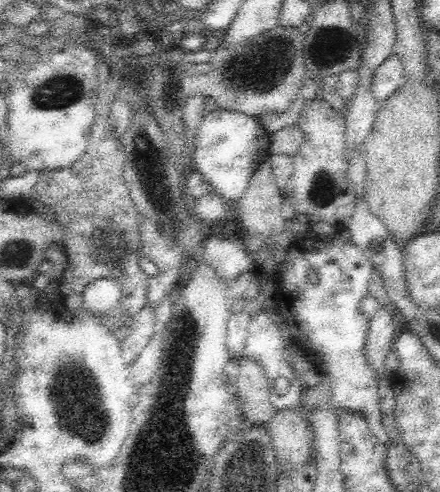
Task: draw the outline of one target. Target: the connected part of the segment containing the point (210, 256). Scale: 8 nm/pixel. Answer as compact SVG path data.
M206 237L199 256L224 278L234 278L242 272L252 270L254 266L250 248L246 248L244 242L232 238Z

